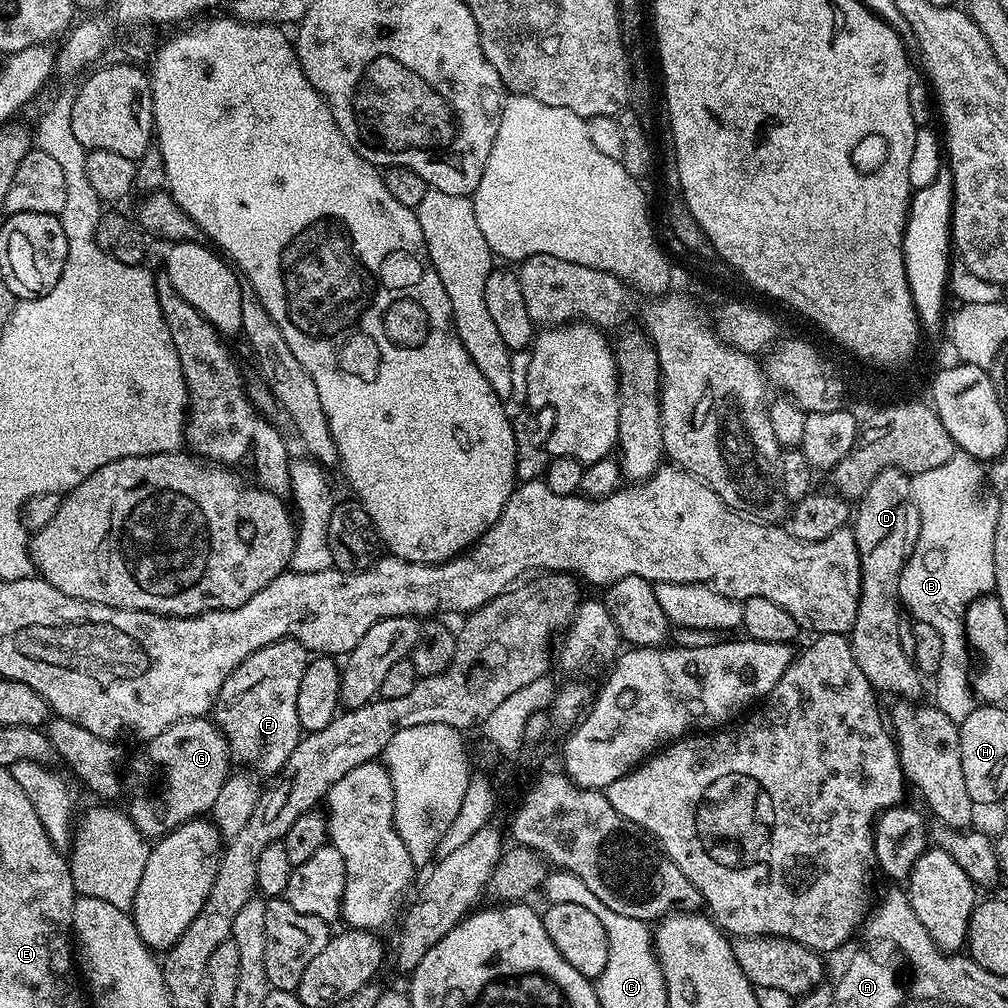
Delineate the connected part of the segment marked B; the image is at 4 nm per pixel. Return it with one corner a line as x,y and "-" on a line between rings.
960,450
949,455
942,466
924,472
924,536
917,534
916,544
904,564
898,597
913,621
921,620
934,626
942,638
942,666
934,677
934,704
957,722
964,720
974,707
973,677
970,672
968,674
970,645
964,634
964,611
973,600
991,593
996,587
996,509
976,505
980,468
974,457

